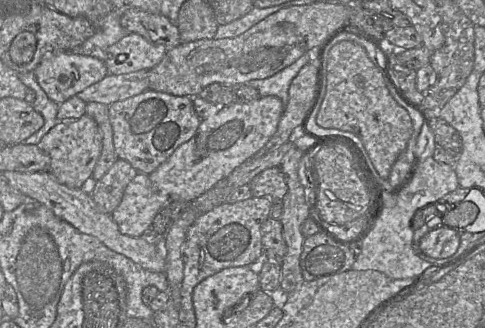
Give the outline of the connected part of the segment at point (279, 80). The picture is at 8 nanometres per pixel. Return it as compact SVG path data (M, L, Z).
M307 51L295 62L274 75L264 79L249 80L245 85L255 88L260 97L278 97L285 107L288 103L288 90L292 79L297 75L299 70L311 60L313 60L312 51Z

